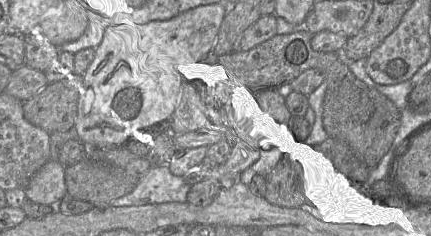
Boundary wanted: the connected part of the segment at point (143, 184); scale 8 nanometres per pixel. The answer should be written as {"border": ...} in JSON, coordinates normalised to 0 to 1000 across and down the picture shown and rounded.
{"border":[[[381,695],[355,703],[306,814],[262,847],[255,873],[325,873],[390,856],[432,856],[441,788],[425,746],[404,742]]]}

